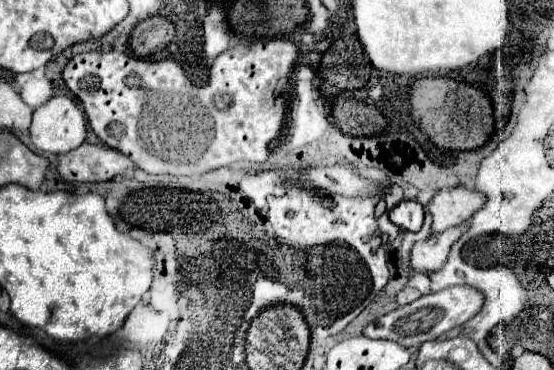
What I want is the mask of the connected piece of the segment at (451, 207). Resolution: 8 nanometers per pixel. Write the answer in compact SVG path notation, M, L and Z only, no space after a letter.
M463 185L441 189L429 203L433 215L433 233L441 233L453 225L467 221L485 203L485 195Z

